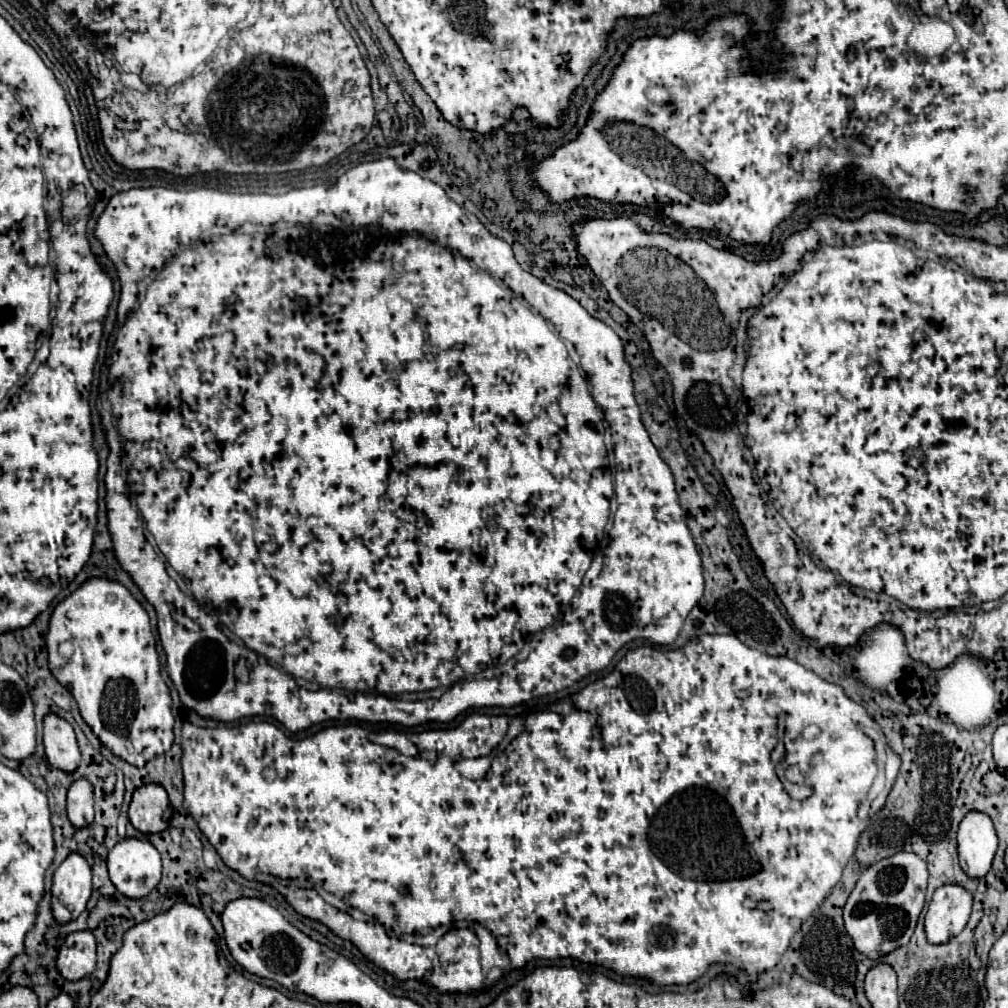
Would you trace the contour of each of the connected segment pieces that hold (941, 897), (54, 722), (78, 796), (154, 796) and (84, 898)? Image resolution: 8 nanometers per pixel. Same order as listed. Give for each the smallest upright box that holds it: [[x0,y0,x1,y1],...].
[[925,885,973,943],[43,715,81,773],[67,781,94,829],[129,785,171,835],[51,853,91,923]]

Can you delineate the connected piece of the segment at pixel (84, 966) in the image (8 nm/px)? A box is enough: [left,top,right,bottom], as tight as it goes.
[57,931,95,981]

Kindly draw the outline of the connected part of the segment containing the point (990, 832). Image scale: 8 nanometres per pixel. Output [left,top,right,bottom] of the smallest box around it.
[959,811,997,877]

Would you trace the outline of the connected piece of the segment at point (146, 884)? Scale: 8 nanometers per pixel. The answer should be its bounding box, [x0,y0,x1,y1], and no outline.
[107,837,161,899]

